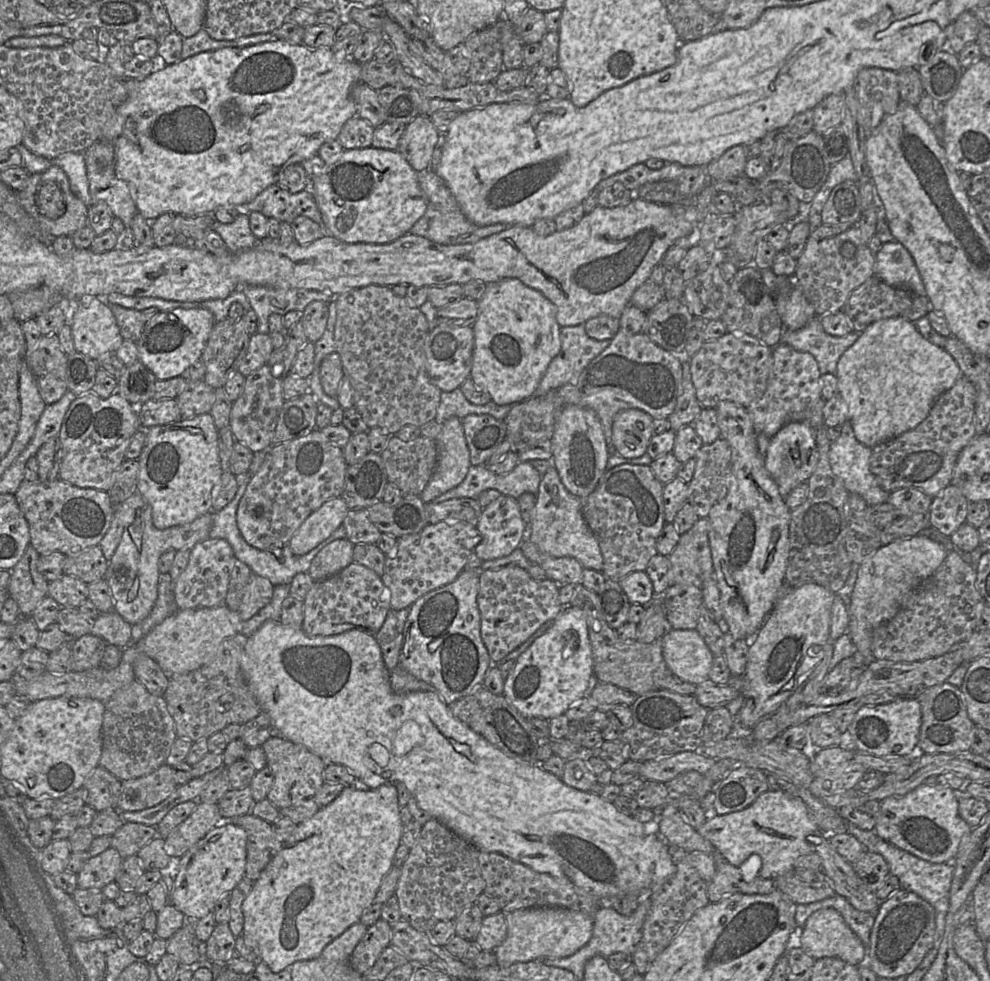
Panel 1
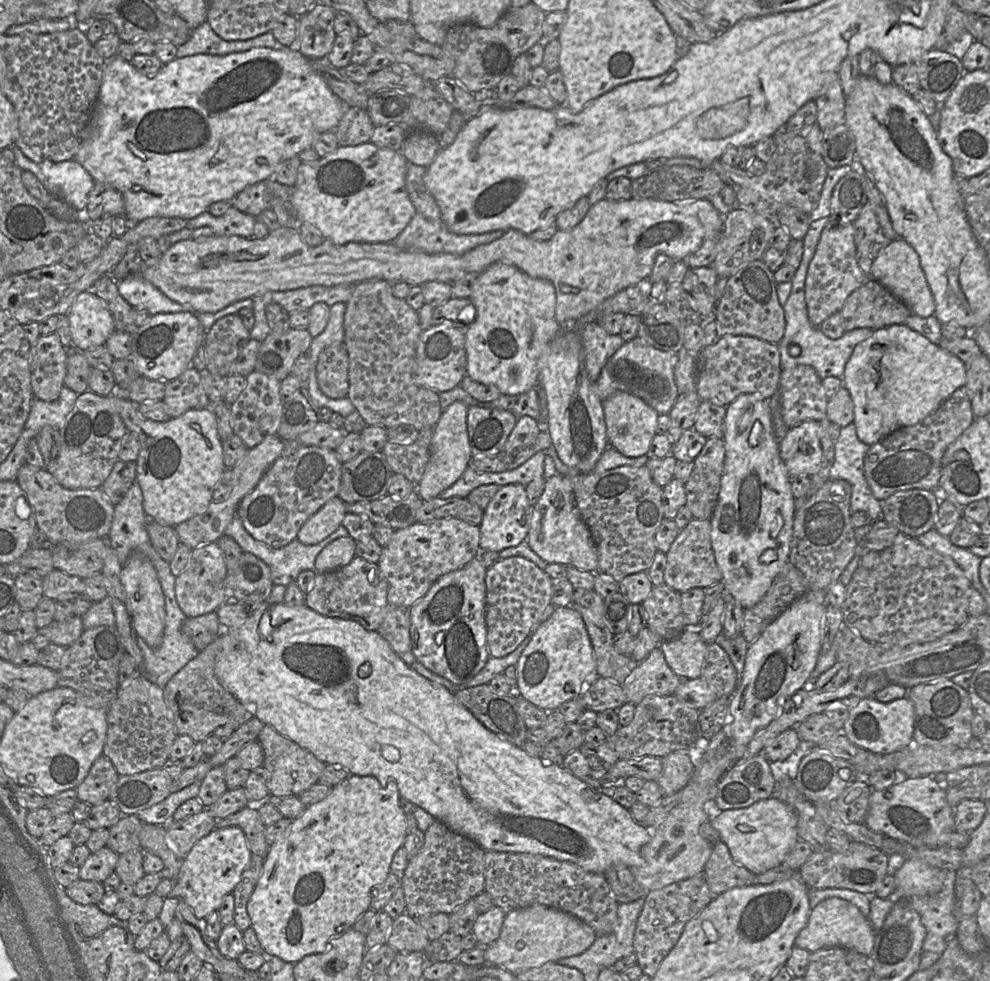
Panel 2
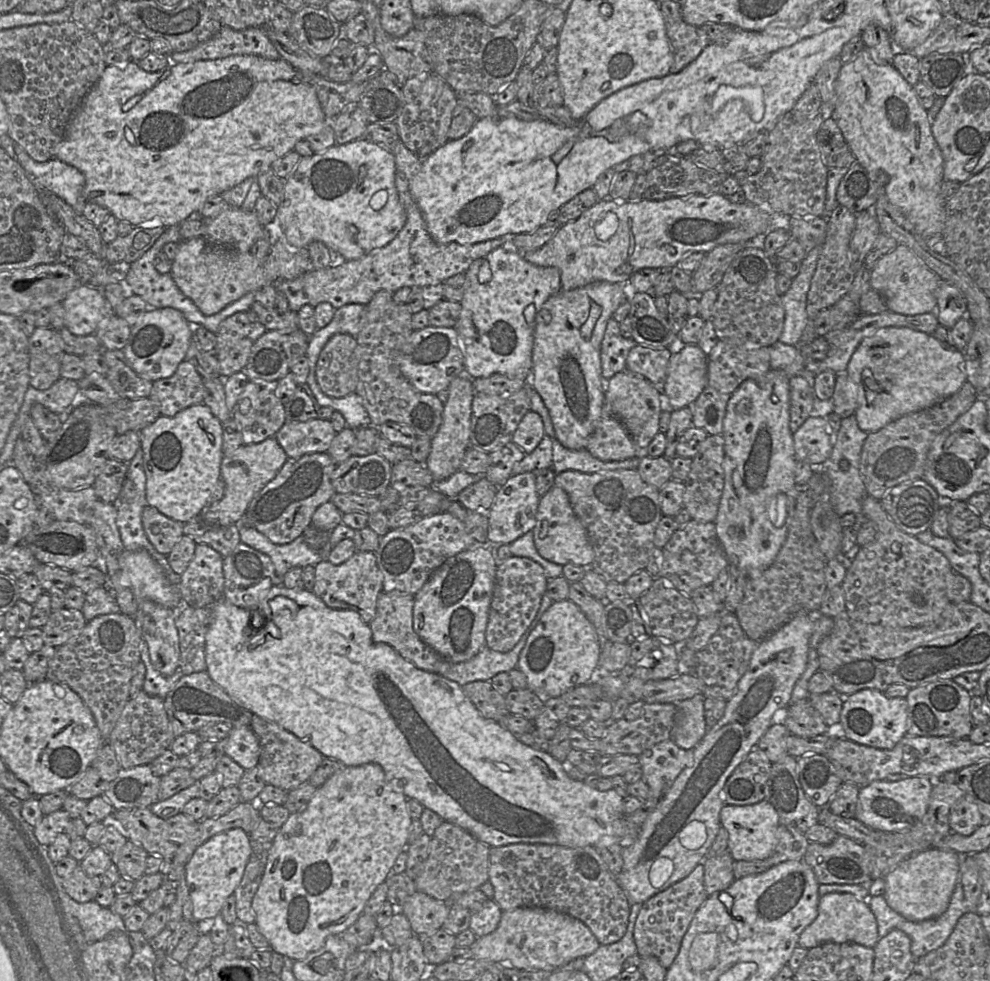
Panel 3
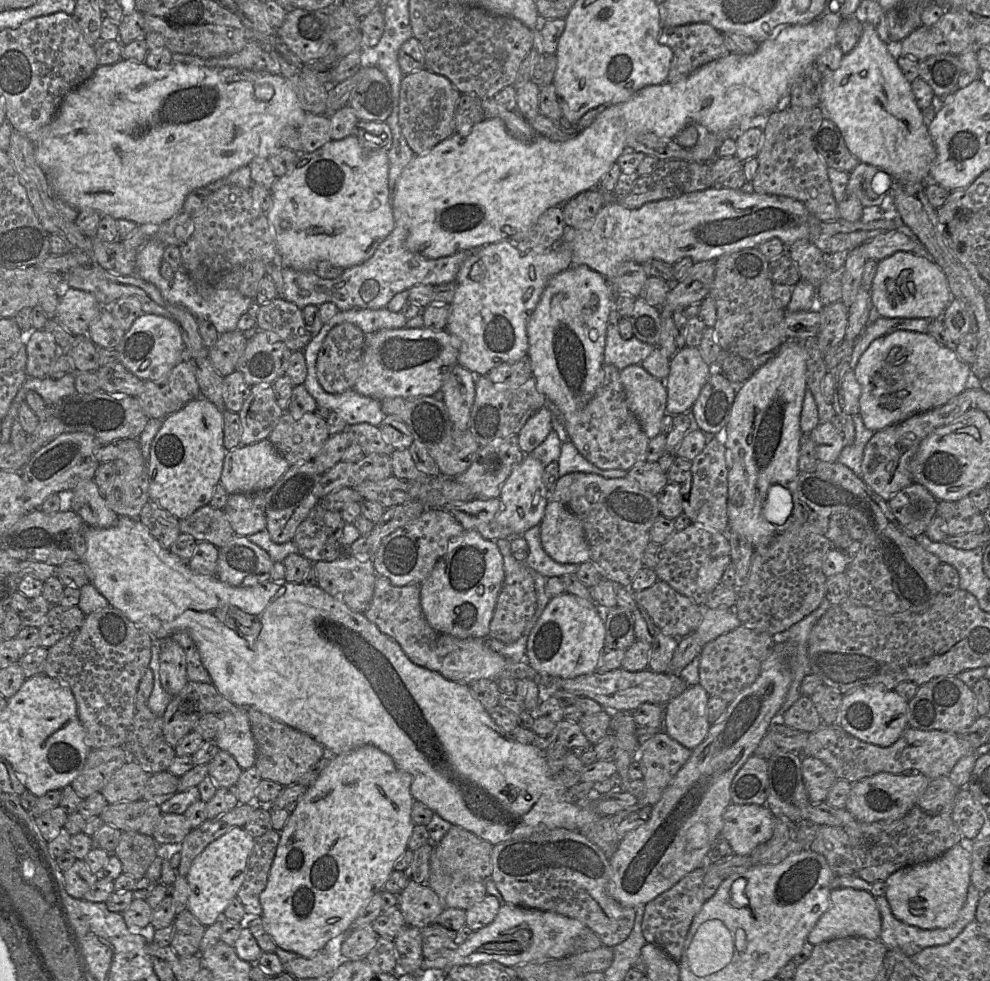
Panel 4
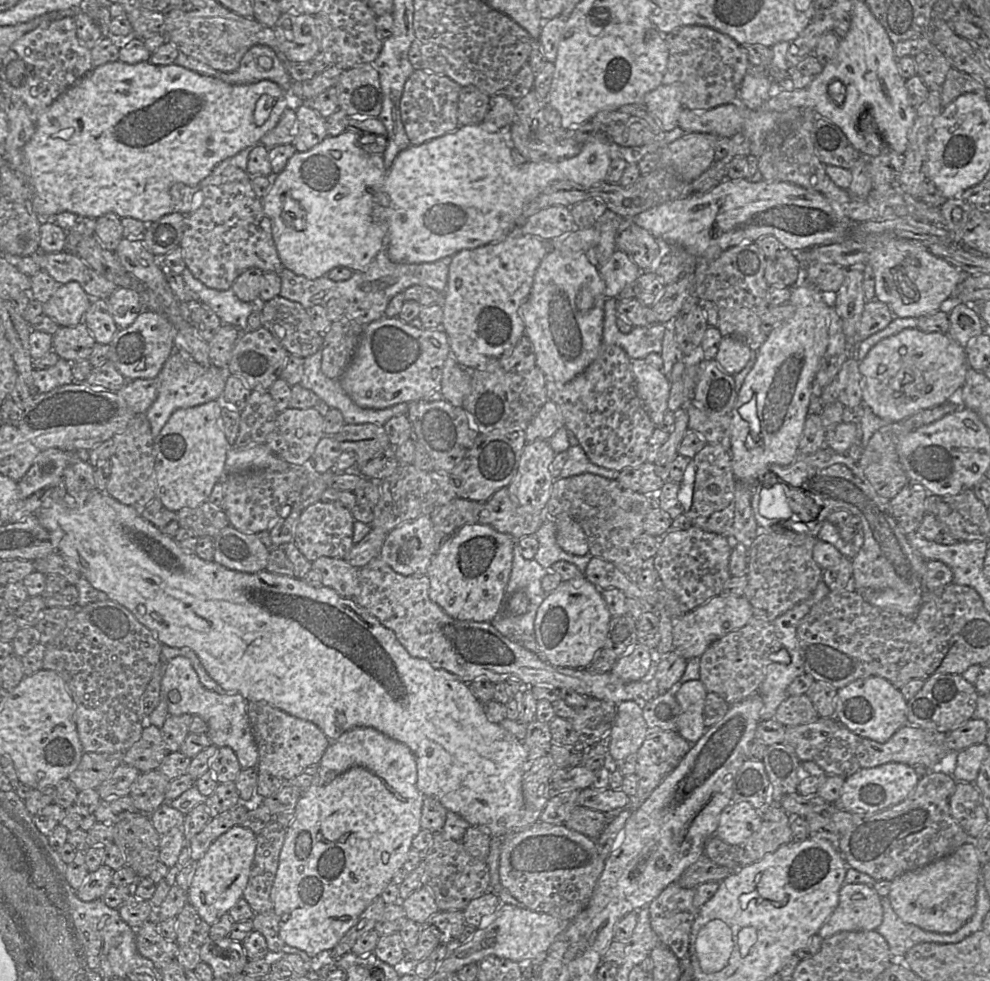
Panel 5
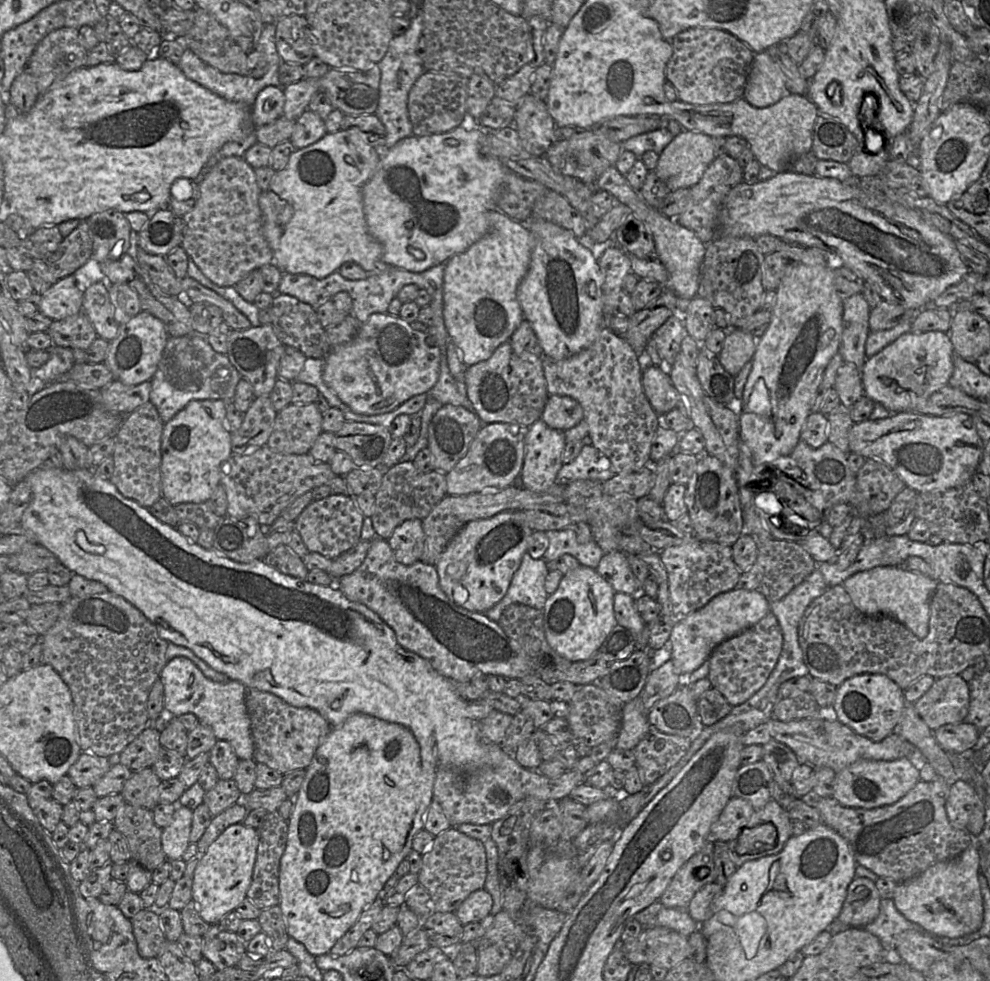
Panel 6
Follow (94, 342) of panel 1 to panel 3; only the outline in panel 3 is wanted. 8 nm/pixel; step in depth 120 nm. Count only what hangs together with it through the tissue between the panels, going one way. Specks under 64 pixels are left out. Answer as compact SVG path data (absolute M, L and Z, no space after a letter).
M82 284L67 294L62 306L65 311L65 327L76 336L95 334L101 321L111 313L101 289Z

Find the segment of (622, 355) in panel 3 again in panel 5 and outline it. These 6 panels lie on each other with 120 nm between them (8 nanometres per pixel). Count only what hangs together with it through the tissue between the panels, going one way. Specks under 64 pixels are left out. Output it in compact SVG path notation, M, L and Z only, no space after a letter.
M606 299L604 307L603 343L621 347L630 359L645 359L650 353L661 355L662 340L667 324L654 323L646 327L634 327L630 333L622 333L617 327L617 299Z

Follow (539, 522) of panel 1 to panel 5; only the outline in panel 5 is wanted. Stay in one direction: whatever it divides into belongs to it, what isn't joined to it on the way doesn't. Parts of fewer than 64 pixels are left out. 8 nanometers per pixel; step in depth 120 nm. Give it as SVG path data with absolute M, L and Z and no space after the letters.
M560 514L555 518L557 544L567 553L583 556L589 553L586 534L581 525L568 516Z

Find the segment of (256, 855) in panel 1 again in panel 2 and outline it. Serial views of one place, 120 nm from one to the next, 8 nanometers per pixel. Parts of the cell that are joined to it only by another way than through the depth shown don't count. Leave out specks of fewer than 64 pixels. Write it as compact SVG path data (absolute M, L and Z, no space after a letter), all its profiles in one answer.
M249 803L242 810L224 819L218 819L216 828L240 827L246 835L252 855L265 858L271 845L266 841L265 829L267 826L258 809L258 805Z

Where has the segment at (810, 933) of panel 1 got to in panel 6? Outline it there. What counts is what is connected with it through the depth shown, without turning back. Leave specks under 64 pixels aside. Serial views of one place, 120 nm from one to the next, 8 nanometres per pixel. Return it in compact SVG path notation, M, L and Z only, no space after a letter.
M855 877L847 888L837 920L848 927L863 928L878 917L881 899L875 882L866 877Z

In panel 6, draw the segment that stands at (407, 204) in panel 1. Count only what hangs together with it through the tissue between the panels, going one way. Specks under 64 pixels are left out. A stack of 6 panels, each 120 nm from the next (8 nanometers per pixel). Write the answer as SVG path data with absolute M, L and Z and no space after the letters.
M357 128L339 130L336 133L326 133L325 136L317 142L307 147L296 149L290 154L286 166L275 172L269 186L265 190L262 190L259 196L259 207L263 217L263 233L273 252L273 263L275 263L282 272L308 274L317 279L323 279L331 273L338 271L342 264L350 261L359 264L369 274L383 273L389 268L389 266L391 266L382 261L383 246L370 234L363 206L363 186L375 173L380 157L381 154L377 151L377 149L370 146L363 140L362 135Z

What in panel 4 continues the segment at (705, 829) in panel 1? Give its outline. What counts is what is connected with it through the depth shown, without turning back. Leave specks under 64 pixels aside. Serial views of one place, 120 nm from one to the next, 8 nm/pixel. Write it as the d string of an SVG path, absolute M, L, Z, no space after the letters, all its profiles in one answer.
M731 802L722 818L721 833L729 842L733 854L749 855L773 835L775 817L766 805Z

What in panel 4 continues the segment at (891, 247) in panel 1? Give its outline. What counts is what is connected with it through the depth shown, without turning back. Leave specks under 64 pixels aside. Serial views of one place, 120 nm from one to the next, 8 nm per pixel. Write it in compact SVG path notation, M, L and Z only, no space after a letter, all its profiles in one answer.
M897 251L880 260L871 285L874 316L886 318L941 318L949 302L956 298L941 268L927 253Z

